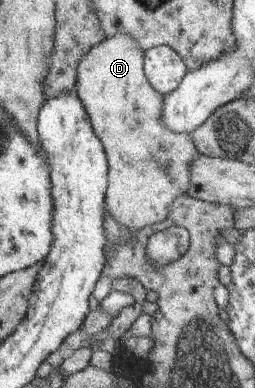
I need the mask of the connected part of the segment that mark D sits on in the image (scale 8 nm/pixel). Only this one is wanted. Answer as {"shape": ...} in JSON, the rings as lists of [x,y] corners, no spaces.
{"shape":[[[128,34],[106,39],[87,51],[78,70],[75,92],[90,114],[97,136],[102,140],[109,160],[110,172],[106,194],[108,212],[129,229],[142,229],[169,218],[175,199],[187,193],[192,183],[191,165],[201,156],[192,133],[180,133],[163,124],[166,95],[151,84],[146,75],[146,51]]]}

